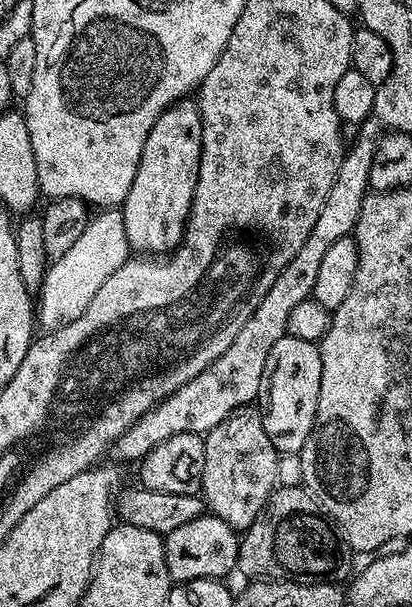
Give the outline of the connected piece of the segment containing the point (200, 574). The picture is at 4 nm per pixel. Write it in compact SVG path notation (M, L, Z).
M204 514L185 526L177 526L170 534L163 537L165 566L172 581L207 579L219 580L226 572L236 571L236 560L240 537L222 520L219 514Z

